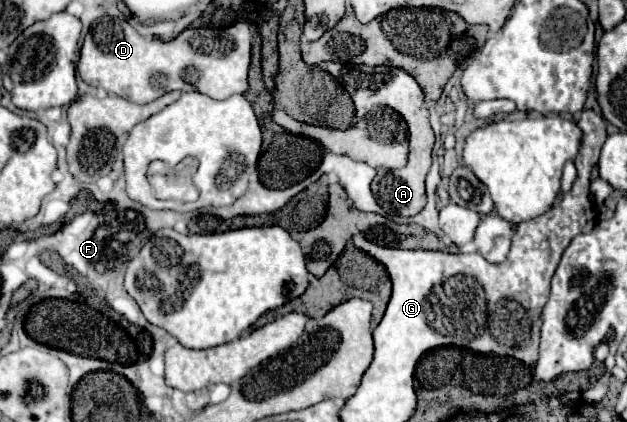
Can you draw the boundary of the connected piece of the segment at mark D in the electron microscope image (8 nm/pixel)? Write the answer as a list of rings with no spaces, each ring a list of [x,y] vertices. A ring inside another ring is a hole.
[[[99,18],[87,32],[77,72],[89,86],[101,86],[107,94],[121,96],[133,104],[149,104],[159,96],[181,90],[201,92],[213,100],[225,100],[247,90],[247,68],[251,52],[249,22],[237,22],[229,28],[187,28],[177,38],[163,42],[143,38],[125,18]]]

